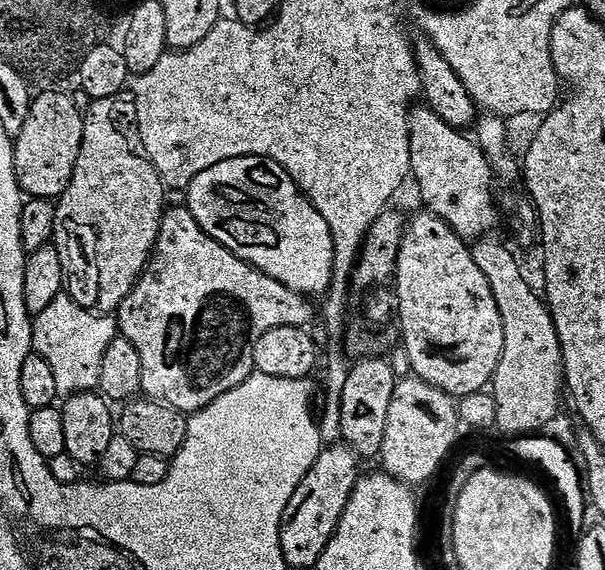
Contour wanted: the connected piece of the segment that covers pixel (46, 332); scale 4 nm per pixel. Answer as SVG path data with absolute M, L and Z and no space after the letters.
M64 293L55 298L39 315L34 316L31 328L31 346L34 354L48 362L57 381L60 396L80 395L82 391L95 391L101 381L101 361L105 349L117 338L117 323L111 315L100 315L71 300Z

